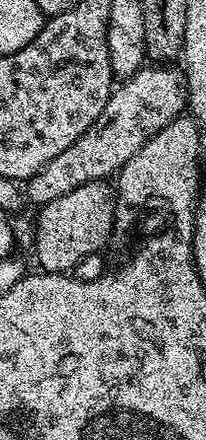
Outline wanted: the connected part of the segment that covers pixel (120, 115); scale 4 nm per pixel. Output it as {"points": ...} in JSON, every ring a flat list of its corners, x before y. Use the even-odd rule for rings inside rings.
{"points":[[172,66,142,67,130,79,113,87,109,107,109,131,114,133,114,146,142,150,148,139,167,126,164,120,171,122,185,111,185,77],[152,96,160,96,160,104,156,108,144,108,144,104,152,104],[140,120,148,120,148,124,140,124]]}

